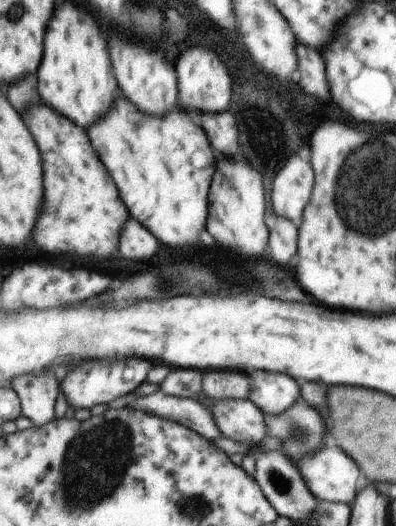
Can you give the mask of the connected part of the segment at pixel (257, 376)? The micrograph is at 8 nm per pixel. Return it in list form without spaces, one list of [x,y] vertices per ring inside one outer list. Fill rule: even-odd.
[[[254,372],[250,374],[250,386],[251,392],[249,394],[249,400],[256,407],[260,408],[265,414],[282,414],[290,404],[292,400],[296,400],[298,396],[298,386],[284,374],[274,374],[274,372]]]

